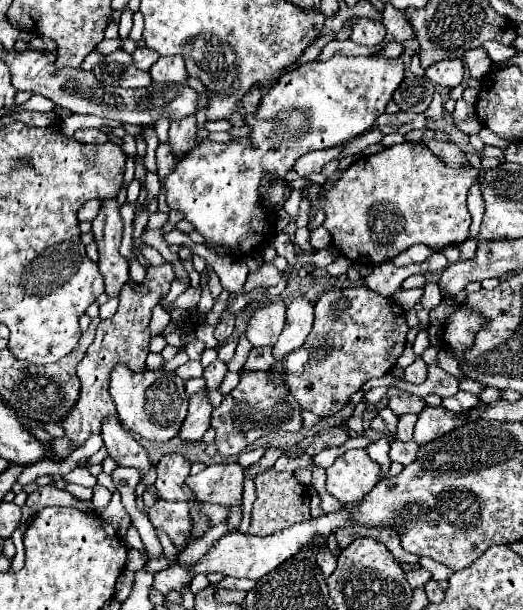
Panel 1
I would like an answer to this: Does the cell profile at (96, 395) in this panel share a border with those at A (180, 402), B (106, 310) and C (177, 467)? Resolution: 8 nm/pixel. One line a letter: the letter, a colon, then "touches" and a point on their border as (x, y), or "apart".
A: touches (109, 382)
B: touches (116, 310)
C: apart

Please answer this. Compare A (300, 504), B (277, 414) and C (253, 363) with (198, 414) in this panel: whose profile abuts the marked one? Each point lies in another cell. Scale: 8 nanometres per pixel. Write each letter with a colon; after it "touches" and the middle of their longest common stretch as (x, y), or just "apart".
A: apart
B: touches (210, 417)
C: apart

